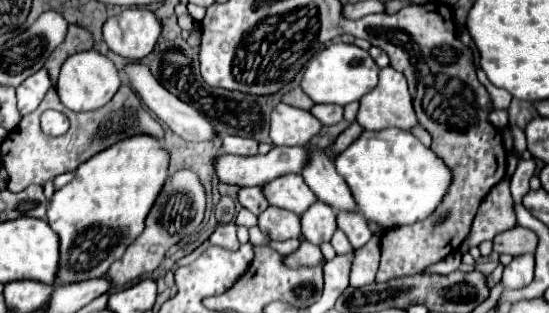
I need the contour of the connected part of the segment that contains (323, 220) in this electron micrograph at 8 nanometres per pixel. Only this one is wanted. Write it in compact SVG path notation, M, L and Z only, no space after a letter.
M316 201L300 217L300 225L306 239L314 245L320 245L322 241L330 241L332 231L336 231L336 211L326 203Z

